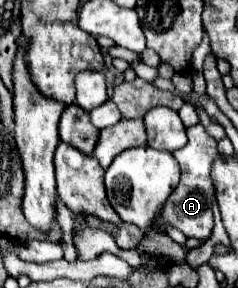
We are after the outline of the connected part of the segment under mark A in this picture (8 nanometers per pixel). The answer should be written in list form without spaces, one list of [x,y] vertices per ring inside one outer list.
[[[200,122],[190,126],[186,132],[188,132],[188,144],[174,152],[174,158],[180,166],[182,176],[180,176],[176,190],[170,194],[170,198],[166,200],[166,204],[162,208],[162,222],[176,226],[188,238],[208,240],[210,232],[214,228],[214,216],[212,216],[214,188],[212,188],[212,180],[210,180],[210,166],[218,154],[216,140],[206,132],[206,128]]]

